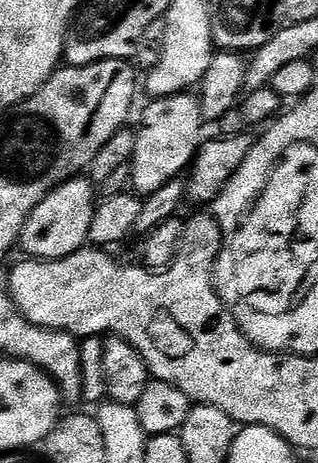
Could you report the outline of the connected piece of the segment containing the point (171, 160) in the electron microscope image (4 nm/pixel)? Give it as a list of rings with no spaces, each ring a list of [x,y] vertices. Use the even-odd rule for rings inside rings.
[[[192,93],[155,98],[148,104],[141,126],[136,127],[137,139],[131,163],[131,186],[141,196],[159,192],[163,184],[181,178],[193,165],[193,158],[203,145],[201,103]]]

